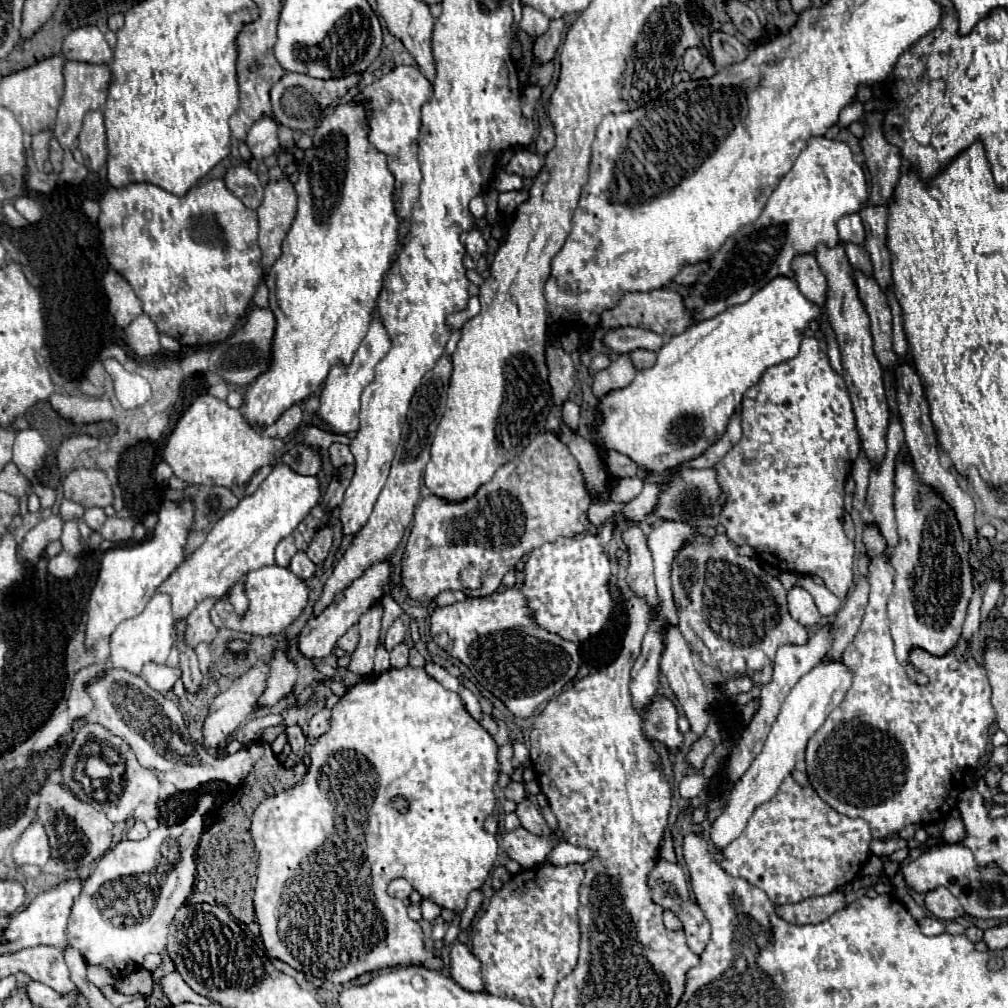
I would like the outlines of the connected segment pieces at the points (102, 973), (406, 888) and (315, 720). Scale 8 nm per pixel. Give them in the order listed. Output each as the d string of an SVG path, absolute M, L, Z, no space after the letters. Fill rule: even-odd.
M87 966L87 976L97 988L103 988L107 984L115 984L117 982L117 978L103 966Z
M397 878L397 880L393 880L391 884L389 884L389 896L393 896L393 898L399 898L399 900L407 900L409 898L409 894L413 892L413 886L405 880L405 878Z
M321 708L309 722L309 736L319 738L323 736L331 726L331 710L329 708Z

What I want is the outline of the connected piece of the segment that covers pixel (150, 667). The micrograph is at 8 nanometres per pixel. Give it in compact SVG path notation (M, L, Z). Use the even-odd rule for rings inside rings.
M147 662L143 666L141 678L159 694L167 696L173 690L173 684L181 678L181 668L171 668L167 664L155 664L155 662Z

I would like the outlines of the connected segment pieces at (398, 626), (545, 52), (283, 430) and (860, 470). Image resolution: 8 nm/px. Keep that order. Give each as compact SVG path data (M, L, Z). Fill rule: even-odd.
M395 620L393 624L391 624L391 628L387 630L387 634L385 634L385 648L387 650L393 650L393 646L397 646L399 642L403 642L403 636L405 636L405 624L401 622L401 620Z
M555 18L555 20L551 20L549 30L535 40L533 52L535 52L535 58L537 58L539 62L549 62L549 60L553 60L555 50L557 50L559 42L561 42L561 32L563 32L565 26L567 26L567 22L565 22L563 18Z
M293 404L291 408L287 408L277 418L277 422L273 422L269 426L261 426L259 432L265 434L265 436L273 436L273 438L285 438L285 436L289 436L301 424L301 416L303 416L301 406L299 404Z
M861 450L861 456L855 460L855 466L853 466L853 480L857 484L855 498L859 498L859 500L865 500L867 486L869 486L869 474L871 474L871 466L869 466L869 460L865 458L863 450Z

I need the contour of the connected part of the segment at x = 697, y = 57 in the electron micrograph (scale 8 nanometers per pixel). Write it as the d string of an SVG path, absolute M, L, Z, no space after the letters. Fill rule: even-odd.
M689 48L689 50L683 54L683 68L685 68L689 74L695 72L695 68L699 66L699 62L701 62L701 50L699 50L699 48Z

